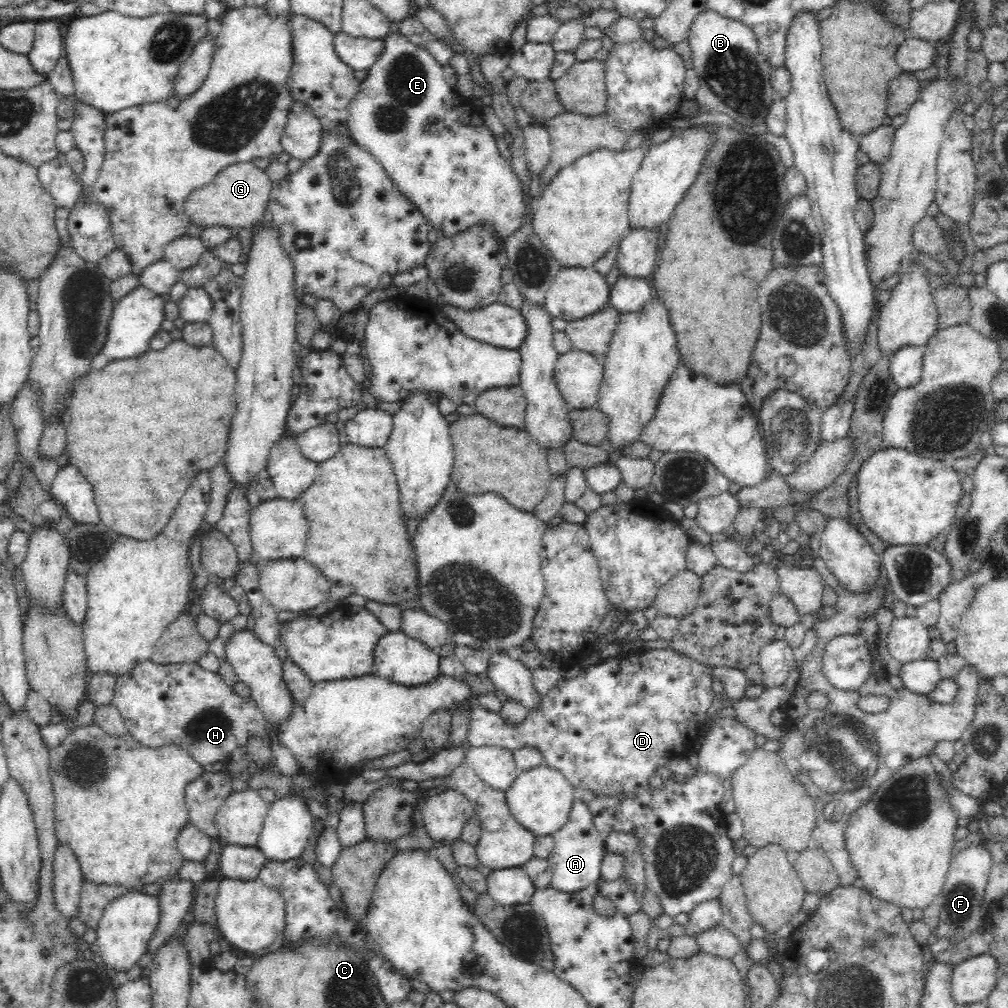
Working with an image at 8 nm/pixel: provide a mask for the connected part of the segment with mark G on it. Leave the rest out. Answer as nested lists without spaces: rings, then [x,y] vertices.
[[[250,162],[234,163],[219,170],[212,183],[208,183],[207,186],[194,190],[185,199],[185,214],[191,223],[201,228],[222,226],[236,230],[253,227],[261,221],[265,214],[268,201],[270,201],[272,188],[273,182],[269,179],[265,169],[258,169]]]

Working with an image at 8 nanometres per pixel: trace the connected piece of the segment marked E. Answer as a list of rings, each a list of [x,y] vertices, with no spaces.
[[[388,32],[384,50],[367,70],[360,90],[348,102],[348,128],[351,137],[365,148],[396,182],[400,192],[412,200],[428,223],[442,236],[452,236],[474,224],[492,227],[498,240],[522,227],[530,216],[524,187],[511,167],[511,160],[500,155],[494,135],[482,119],[481,106],[471,98],[460,97],[442,75],[442,65],[430,52],[412,43],[406,35]]]

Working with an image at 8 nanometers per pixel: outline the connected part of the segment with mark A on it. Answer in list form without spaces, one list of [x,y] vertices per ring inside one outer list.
[[[576,793],[568,822],[560,830],[551,834],[555,840],[555,847],[547,858],[552,869],[550,887],[560,892],[582,890],[588,884],[596,883],[601,876],[601,862],[605,855],[603,834],[594,826],[592,813],[588,809],[589,807],[578,798]]]

